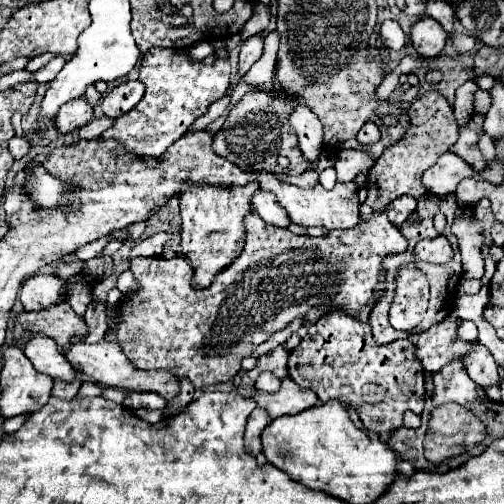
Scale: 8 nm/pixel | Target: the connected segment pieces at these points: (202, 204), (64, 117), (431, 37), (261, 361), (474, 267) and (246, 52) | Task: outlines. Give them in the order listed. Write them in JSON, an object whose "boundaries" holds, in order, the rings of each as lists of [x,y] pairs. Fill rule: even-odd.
{"boundaries":[[[[247,183],[243,187],[187,187],[181,193],[181,253],[193,265],[193,287],[205,289],[213,283],[215,275],[221,273],[245,245],[245,225],[243,219],[251,211],[251,197],[257,191],[257,183]]],[[[85,97],[81,99],[73,99],[69,103],[65,103],[59,111],[57,111],[57,119],[55,119],[55,129],[61,135],[69,135],[75,129],[87,125],[93,119],[93,107],[87,103]]],[[[423,17],[413,25],[411,31],[411,41],[415,51],[425,57],[425,59],[433,59],[437,57],[447,41],[447,33],[443,31],[443,27],[431,19],[431,17]]],[[[279,345],[279,347],[275,347],[273,351],[261,355],[261,357],[257,359],[255,369],[257,369],[257,371],[271,371],[271,373],[275,373],[277,377],[285,377],[285,375],[287,375],[287,357],[289,357],[289,353],[285,351],[285,347]]],[[[459,207],[451,233],[459,241],[462,257],[462,277],[480,280],[485,273],[481,247],[483,247],[483,225],[475,219],[471,207]]],[[[255,35],[243,43],[241,55],[239,55],[239,65],[237,65],[239,79],[251,69],[251,65],[261,57],[261,53],[263,53],[263,37],[261,35]]]]}

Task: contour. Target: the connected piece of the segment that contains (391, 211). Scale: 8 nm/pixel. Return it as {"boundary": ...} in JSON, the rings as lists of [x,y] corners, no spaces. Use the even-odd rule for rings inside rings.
{"boundary":[[[403,195],[403,197],[397,197],[389,207],[387,207],[387,217],[393,225],[401,225],[405,219],[407,219],[409,213],[415,211],[417,201],[413,197]]]}

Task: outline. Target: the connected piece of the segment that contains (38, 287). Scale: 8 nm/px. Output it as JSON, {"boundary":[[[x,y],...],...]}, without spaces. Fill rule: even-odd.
{"boundary":[[[33,275],[21,285],[21,305],[25,311],[41,311],[65,299],[65,283],[55,275]]]}

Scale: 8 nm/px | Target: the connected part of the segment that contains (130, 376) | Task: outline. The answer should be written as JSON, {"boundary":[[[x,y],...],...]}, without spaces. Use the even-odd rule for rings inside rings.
{"boundary":[[[101,339],[95,345],[71,343],[65,357],[73,365],[75,371],[87,375],[95,383],[101,383],[101,385],[107,385],[107,387],[121,387],[121,389],[137,391],[137,393],[157,393],[167,401],[175,399],[179,395],[177,375],[173,375],[171,371],[141,371],[141,369],[133,367],[133,363],[121,351],[119,343],[113,343],[113,341],[107,341],[107,339]]]}

